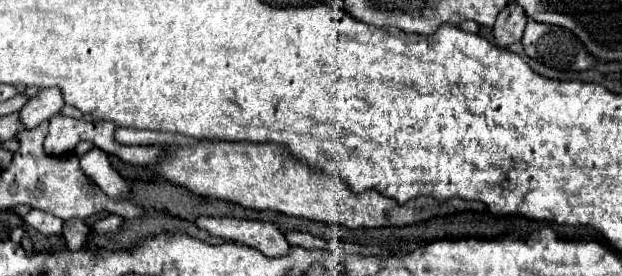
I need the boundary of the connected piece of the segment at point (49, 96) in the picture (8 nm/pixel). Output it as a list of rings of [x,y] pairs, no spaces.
[[[41,89],[21,109],[21,125],[27,129],[33,129],[39,123],[51,119],[55,113],[59,113],[63,105],[65,105],[65,101],[63,101],[63,95],[59,93],[59,89]]]

